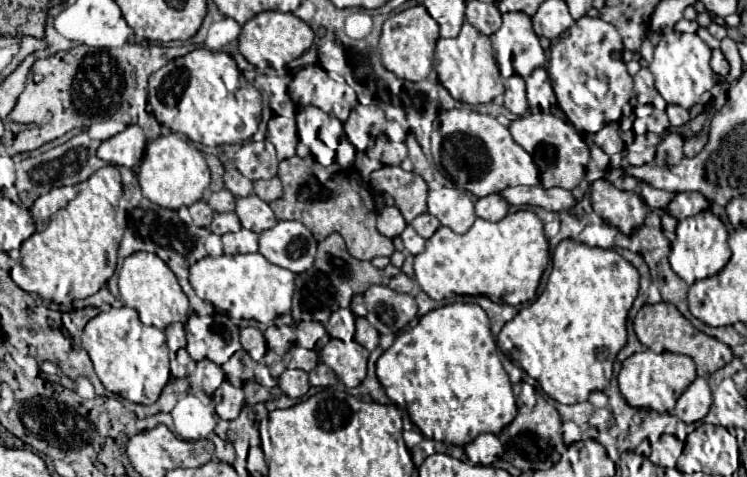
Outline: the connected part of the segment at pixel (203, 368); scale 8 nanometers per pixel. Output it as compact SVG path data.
M209 359L197 361L197 369L191 373L191 387L199 387L211 395L221 385L221 381L225 381L225 373L219 365Z

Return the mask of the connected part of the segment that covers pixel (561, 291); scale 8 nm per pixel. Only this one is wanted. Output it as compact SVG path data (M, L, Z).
M561 241L553 253L553 271L545 291L537 301L525 306L497 335L497 345L529 377L539 381L541 389L557 403L575 405L589 397L591 391L605 391L611 381L613 361L627 343L627 313L639 291L639 273L613 249L589 247L577 241Z

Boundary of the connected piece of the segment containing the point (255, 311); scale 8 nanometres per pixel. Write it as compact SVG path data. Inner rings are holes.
M261 253L221 257L207 255L189 269L189 283L201 299L227 311L233 319L255 319L259 323L269 323L291 311L295 273L269 263Z

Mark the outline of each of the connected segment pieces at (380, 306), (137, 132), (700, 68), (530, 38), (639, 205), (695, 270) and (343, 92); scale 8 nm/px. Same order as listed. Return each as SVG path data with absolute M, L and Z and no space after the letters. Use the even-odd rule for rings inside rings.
M371 285L363 297L369 311L367 321L379 333L399 333L417 315L415 297L385 285Z
M129 125L125 131L103 141L101 147L97 149L97 157L107 161L109 165L135 167L145 153L145 145L147 139L143 129L137 125Z
M667 31L655 47L653 61L649 63L649 71L655 77L655 89L659 95L673 105L681 105L683 109L691 109L699 97L715 85L715 73L709 67L711 49L699 39L697 33L677 33Z
M521 11L503 15L503 25L491 35L491 43L501 77L521 75L525 79L533 69L547 65L545 51L531 27L531 17Z
M605 179L591 183L591 205L599 217L623 233L633 233L635 227L643 225L647 205L633 191L621 191Z
M701 211L693 217L687 217L685 221L679 221L677 239L671 245L671 255L669 255L671 269L687 285L693 285L699 279L707 279L707 277L717 275L731 259L731 249L727 245L727 237L729 237L729 233L727 233L725 225L711 211Z
M319 63L297 71L289 83L289 97L295 105L315 105L325 113L345 121L357 104L355 91L341 76L331 75Z

